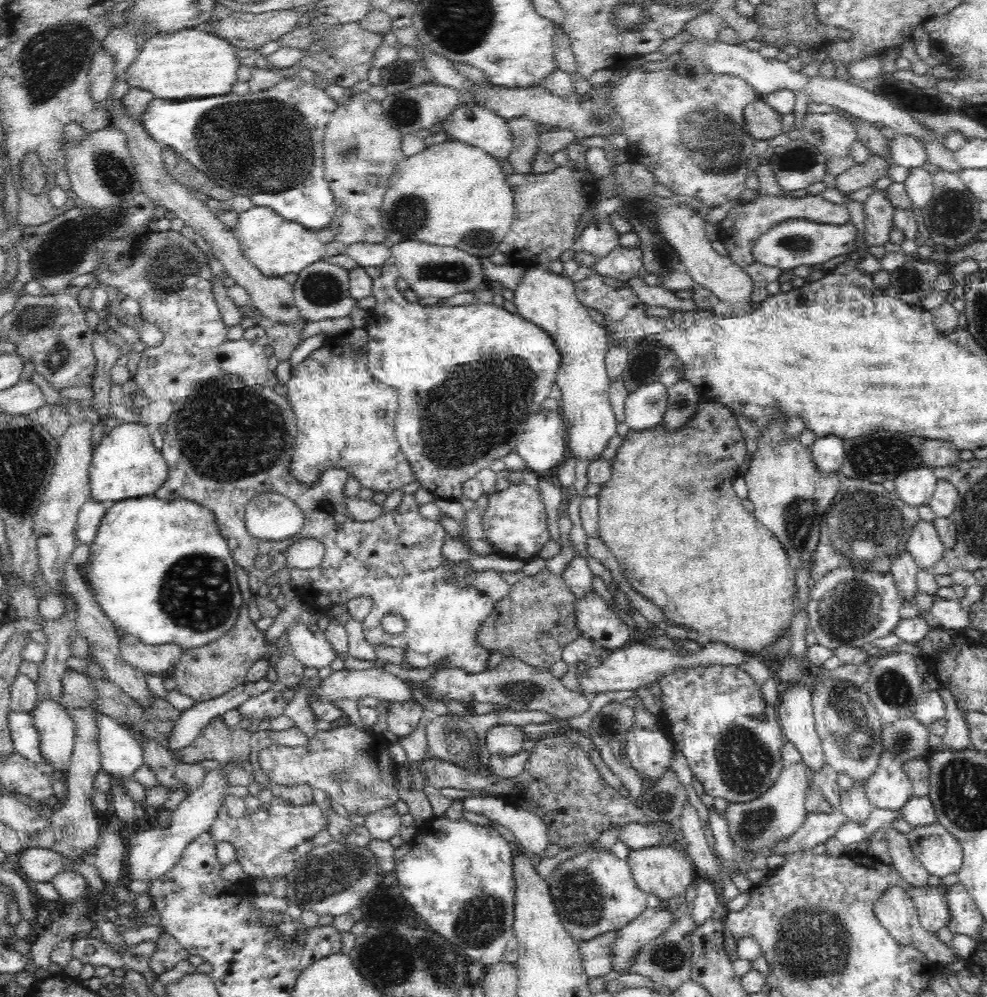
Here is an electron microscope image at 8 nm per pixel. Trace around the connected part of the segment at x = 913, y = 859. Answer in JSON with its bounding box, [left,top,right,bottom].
[882,825,929,888]

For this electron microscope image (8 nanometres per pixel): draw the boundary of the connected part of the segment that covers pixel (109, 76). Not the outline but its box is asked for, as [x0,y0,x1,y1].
[89,48,116,104]

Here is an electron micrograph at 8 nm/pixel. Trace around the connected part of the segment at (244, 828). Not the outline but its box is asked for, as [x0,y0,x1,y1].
[208,796,328,880]

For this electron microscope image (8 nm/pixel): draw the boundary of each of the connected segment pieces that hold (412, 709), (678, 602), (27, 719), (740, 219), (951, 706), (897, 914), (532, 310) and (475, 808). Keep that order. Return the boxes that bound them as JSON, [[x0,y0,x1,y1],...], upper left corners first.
[[387,700,425,737],[596,398,797,654],[8,711,44,764],[718,193,851,305],[942,692,971,751],[875,886,958,968],[514,265,619,460],[461,797,550,856]]

